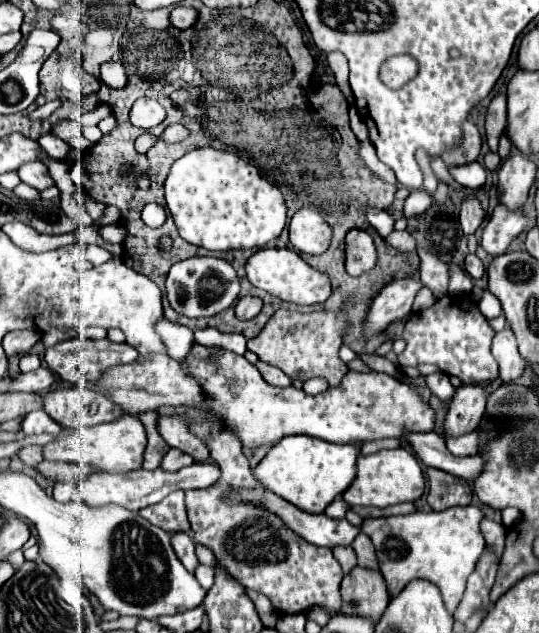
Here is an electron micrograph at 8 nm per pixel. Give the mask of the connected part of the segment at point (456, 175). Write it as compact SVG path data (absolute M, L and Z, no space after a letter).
M469 162L463 166L451 166L449 174L457 184L471 188L471 190L477 190L479 186L485 184L485 168L479 162Z

